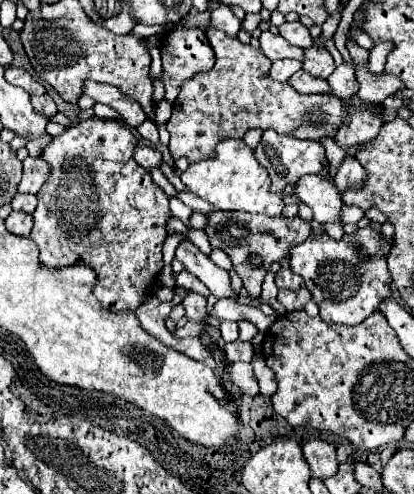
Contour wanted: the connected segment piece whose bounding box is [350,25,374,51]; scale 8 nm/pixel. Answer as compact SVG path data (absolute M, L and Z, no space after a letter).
M352 25L350 33L354 37L355 41L364 49L370 51L374 46L373 40L369 35L362 31L360 27Z

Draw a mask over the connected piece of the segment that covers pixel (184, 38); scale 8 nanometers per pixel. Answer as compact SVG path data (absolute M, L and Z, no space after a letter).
M173 29L161 41L165 99L173 103L181 83L199 71L213 67L215 57L205 29Z

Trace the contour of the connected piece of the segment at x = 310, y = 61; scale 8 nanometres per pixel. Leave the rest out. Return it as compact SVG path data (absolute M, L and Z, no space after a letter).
M309 47L305 49L305 59L303 59L303 69L307 73L311 73L313 77L321 77L321 79L327 79L333 69L335 69L335 63L333 63L333 57L329 55L327 49L319 49L319 47Z

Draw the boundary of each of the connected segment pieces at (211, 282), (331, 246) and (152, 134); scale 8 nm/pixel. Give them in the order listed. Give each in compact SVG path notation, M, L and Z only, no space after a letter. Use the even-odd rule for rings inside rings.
M183 241L177 247L175 257L183 263L183 267L199 277L207 289L215 297L233 297L231 285L229 285L229 275L221 267L217 267L205 253L201 253L191 241Z
M373 227L359 229L353 237L343 237L339 241L329 235L311 235L307 241L291 249L291 271L305 279L305 287L309 289L313 301L319 305L319 317L331 323L343 325L359 325L371 313L377 311L377 305L391 297L391 275L387 271L387 253L393 241L379 233ZM353 241L361 241L361 249L369 253L365 261L357 257L357 249L353 249Z
M147 119L137 131L139 131L139 135L141 135L143 139L147 139L147 141L151 141L151 143L157 143L157 141L159 141L159 131L157 131L155 123L149 121L149 119Z

